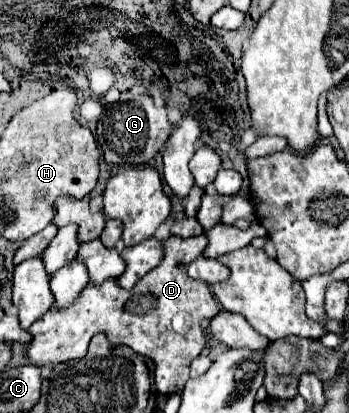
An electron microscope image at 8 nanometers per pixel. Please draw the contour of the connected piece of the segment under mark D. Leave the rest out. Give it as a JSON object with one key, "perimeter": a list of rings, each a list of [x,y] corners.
{"perimeter":[[[205,234],[191,236],[191,238],[179,238],[179,236],[167,238],[163,242],[163,248],[165,248],[163,262],[157,268],[153,268],[147,276],[143,276],[131,290],[123,290],[115,278],[109,278],[107,282],[103,282],[99,286],[91,286],[91,282],[89,282],[83,288],[83,292],[79,294],[79,298],[75,298],[75,302],[71,306],[67,306],[67,310],[59,310],[57,306],[53,306],[37,322],[31,324],[29,334],[33,336],[33,340],[27,350],[29,360],[33,364],[43,364],[43,362],[59,364],[59,362],[83,358],[87,354],[89,340],[95,334],[103,332],[103,334],[107,334],[111,344],[115,344],[115,346],[125,344],[125,346],[133,348],[137,354],[149,356],[155,362],[155,386],[157,386],[159,394],[163,394],[163,396],[165,394],[181,394],[185,382],[189,380],[189,364],[193,358],[197,358],[201,354],[201,350],[205,348],[205,342],[207,342],[205,332],[201,328],[201,320],[211,318],[219,312],[219,306],[211,294],[211,286],[187,276],[189,262],[193,258],[201,256],[205,246],[207,246]]]}

